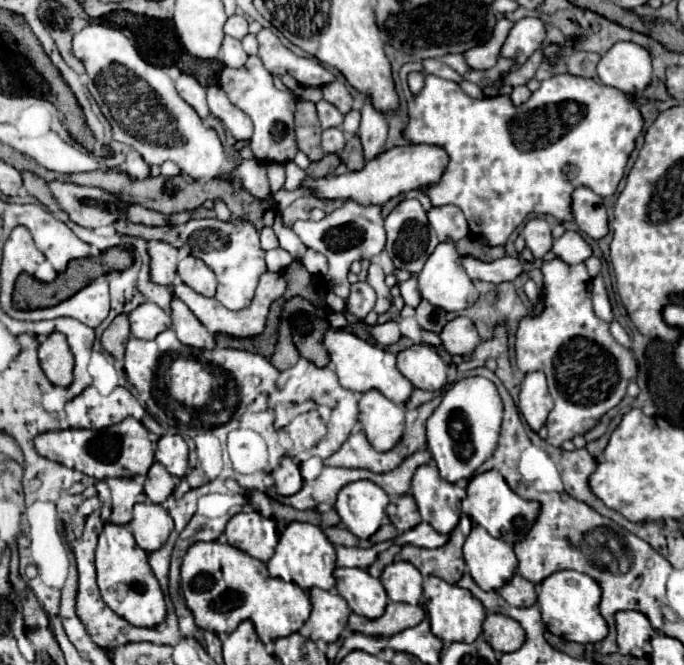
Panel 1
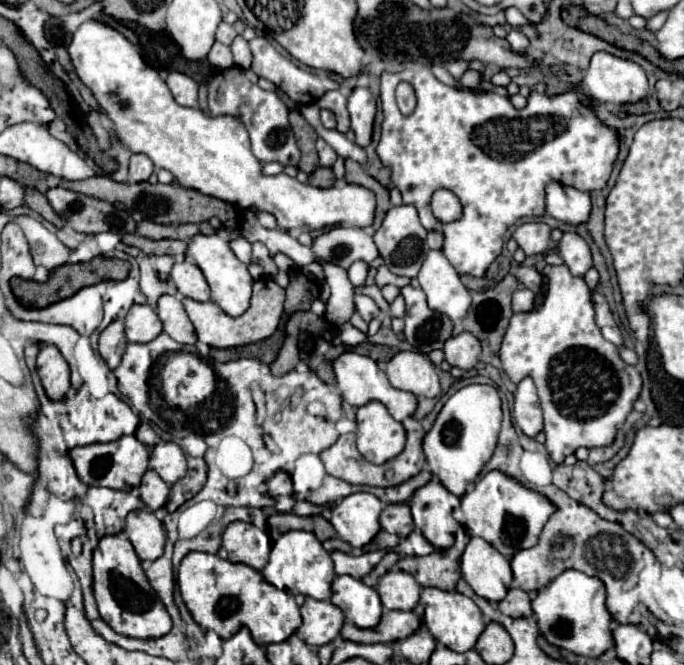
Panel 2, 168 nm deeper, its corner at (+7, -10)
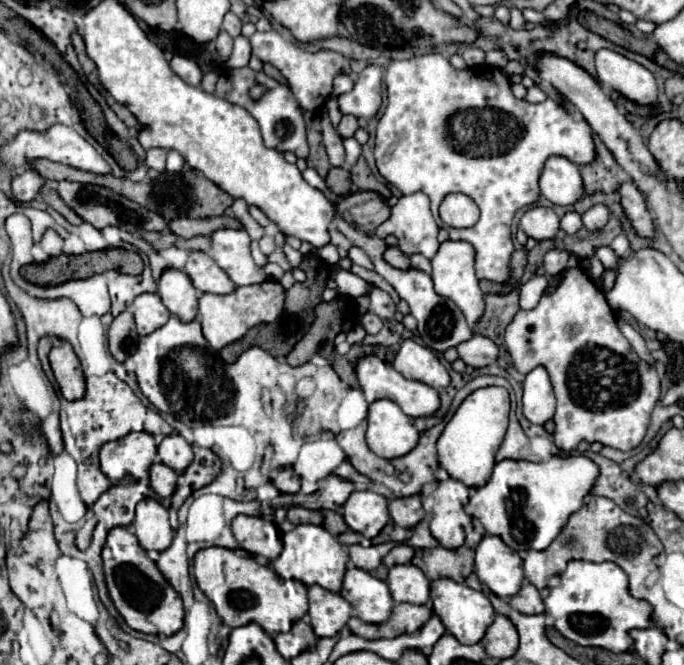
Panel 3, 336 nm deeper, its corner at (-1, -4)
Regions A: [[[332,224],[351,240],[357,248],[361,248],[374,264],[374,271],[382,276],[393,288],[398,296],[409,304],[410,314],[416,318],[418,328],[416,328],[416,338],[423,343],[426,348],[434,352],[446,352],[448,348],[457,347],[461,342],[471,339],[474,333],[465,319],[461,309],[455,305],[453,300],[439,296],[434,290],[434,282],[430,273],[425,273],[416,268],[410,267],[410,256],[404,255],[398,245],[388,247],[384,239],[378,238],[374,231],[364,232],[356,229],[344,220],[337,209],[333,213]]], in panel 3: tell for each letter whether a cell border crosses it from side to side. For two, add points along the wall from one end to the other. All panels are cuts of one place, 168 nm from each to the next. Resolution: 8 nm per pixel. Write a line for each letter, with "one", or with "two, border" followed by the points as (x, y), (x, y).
A: two, border (387, 246), (382, 257), (392, 267), (407, 269), (409, 266)

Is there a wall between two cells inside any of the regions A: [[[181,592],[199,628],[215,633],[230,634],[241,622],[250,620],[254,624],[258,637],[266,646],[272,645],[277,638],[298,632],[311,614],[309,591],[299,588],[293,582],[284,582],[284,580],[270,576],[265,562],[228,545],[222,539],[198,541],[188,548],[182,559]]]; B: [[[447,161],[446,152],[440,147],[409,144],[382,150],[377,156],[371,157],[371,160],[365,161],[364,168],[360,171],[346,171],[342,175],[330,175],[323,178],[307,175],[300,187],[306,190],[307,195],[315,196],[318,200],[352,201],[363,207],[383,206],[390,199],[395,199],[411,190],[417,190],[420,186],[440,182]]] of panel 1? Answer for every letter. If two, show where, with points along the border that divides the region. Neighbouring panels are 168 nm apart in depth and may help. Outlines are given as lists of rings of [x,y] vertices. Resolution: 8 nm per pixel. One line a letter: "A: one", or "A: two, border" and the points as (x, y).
A: one
B: one

